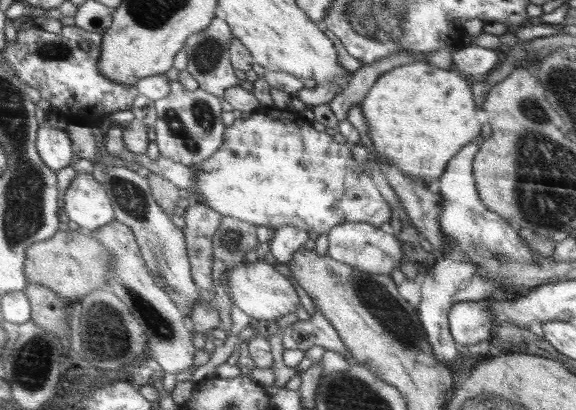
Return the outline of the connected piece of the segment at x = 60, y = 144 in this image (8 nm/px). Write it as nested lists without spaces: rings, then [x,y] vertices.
[[[45,121],[39,129],[39,156],[54,171],[70,164],[73,149],[69,135],[61,128],[52,126]]]

